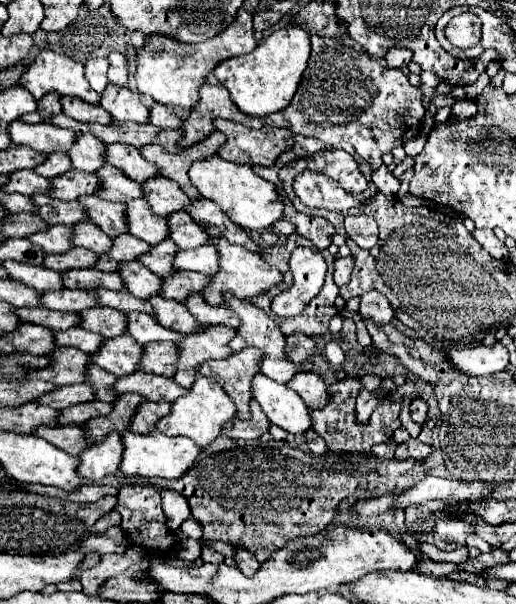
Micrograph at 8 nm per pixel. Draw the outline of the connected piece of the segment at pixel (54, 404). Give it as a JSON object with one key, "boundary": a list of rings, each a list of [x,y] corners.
{"boundary":[[[74,384],[74,386],[60,386],[58,390],[44,394],[40,398],[40,404],[46,404],[56,410],[64,410],[74,404],[92,402],[92,400],[94,400],[94,388],[90,388],[90,384]]]}

